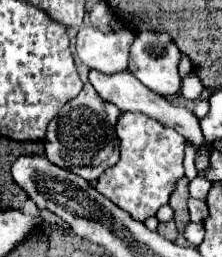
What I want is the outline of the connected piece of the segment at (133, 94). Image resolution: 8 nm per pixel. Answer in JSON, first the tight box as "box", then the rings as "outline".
{"box":[88,70,206,152],"outline":[[[90,70],[88,80],[90,80],[90,84],[96,88],[96,92],[98,92],[104,100],[116,104],[120,110],[142,112],[142,114],[146,114],[146,116],[150,116],[150,118],[162,122],[164,126],[174,128],[178,134],[182,134],[182,136],[194,146],[196,152],[198,152],[202,146],[206,146],[206,144],[204,144],[204,134],[202,134],[202,130],[200,130],[200,122],[198,122],[198,118],[196,118],[188,108],[174,106],[174,104],[170,104],[164,96],[154,94],[154,92],[148,90],[144,84],[140,84],[128,70],[126,70],[126,72],[120,72],[120,74],[100,74],[100,72],[96,72],[96,70]]]}

